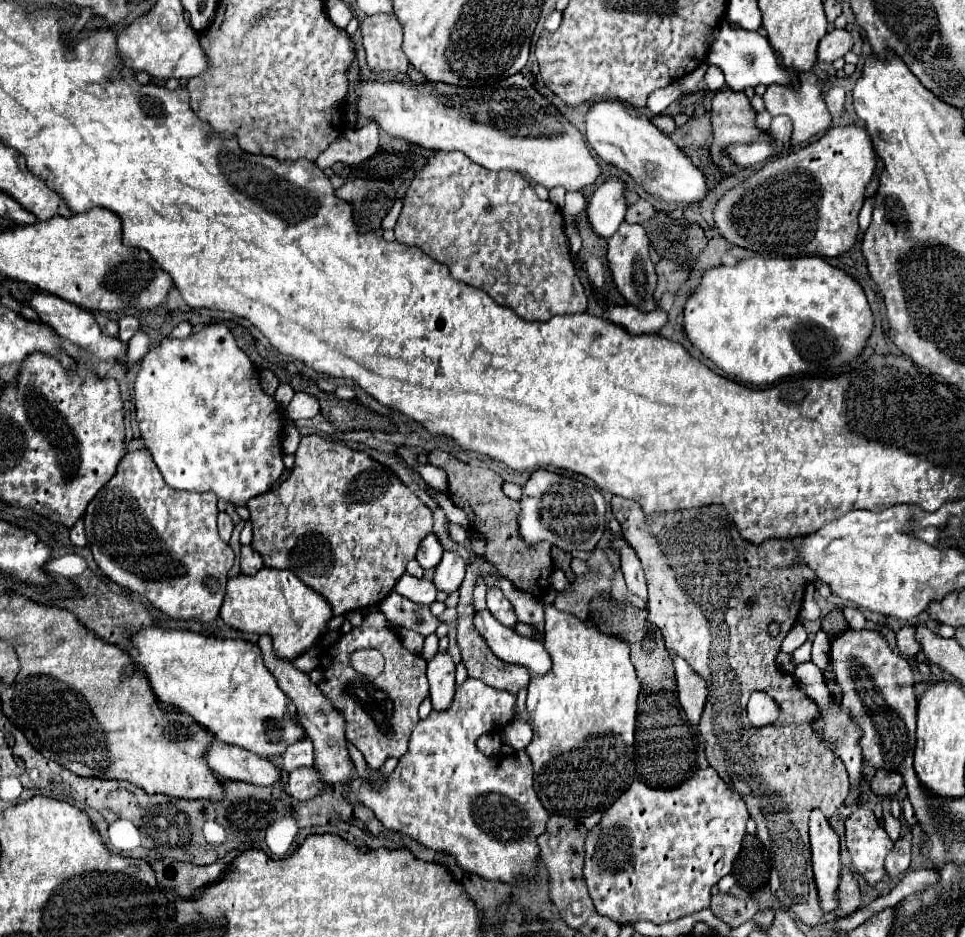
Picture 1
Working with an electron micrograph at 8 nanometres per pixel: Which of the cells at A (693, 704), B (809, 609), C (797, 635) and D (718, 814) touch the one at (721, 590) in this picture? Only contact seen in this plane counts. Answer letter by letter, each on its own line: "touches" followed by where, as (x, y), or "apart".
A: touches (701, 677)
B: touches (803, 598)
C: touches (786, 635)
D: touches (732, 788)

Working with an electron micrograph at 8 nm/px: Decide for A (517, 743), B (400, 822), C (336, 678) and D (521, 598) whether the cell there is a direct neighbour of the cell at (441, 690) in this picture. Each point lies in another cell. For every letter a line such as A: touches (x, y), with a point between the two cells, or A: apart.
A: apart
B: touches (450, 705)
C: touches (427, 678)
D: apart

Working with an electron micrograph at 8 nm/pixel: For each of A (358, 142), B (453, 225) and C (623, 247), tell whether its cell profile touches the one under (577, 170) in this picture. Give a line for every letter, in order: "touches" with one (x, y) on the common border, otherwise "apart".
A: touches (376, 124)
B: touches (485, 166)
C: apart

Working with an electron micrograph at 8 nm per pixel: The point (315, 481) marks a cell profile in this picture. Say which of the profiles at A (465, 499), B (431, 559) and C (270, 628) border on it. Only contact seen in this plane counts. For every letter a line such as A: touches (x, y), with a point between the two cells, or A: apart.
A: apart
B: touches (420, 543)
C: touches (304, 584)

